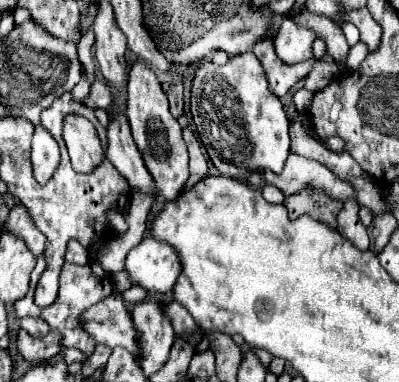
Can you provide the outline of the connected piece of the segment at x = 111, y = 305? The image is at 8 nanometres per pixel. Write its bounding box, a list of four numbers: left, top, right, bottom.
[82,293,140,363]

